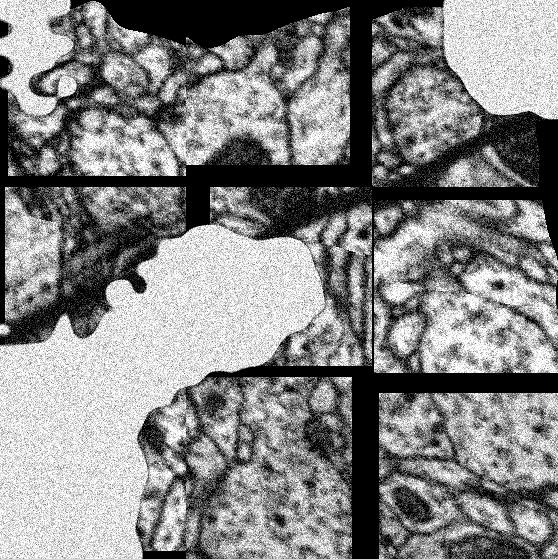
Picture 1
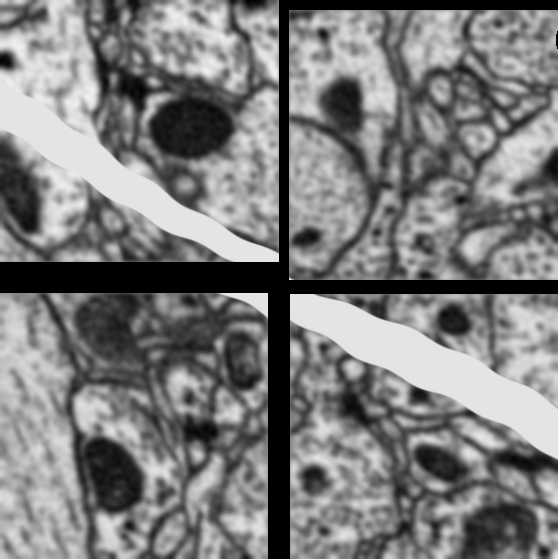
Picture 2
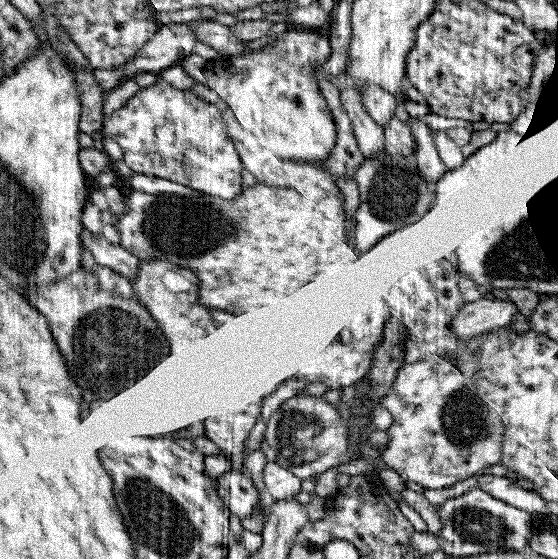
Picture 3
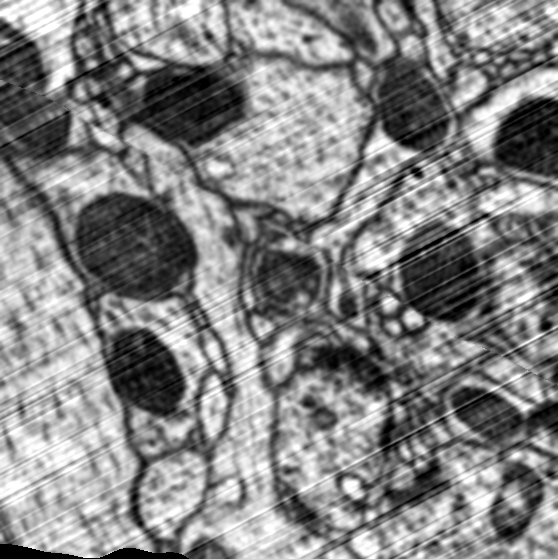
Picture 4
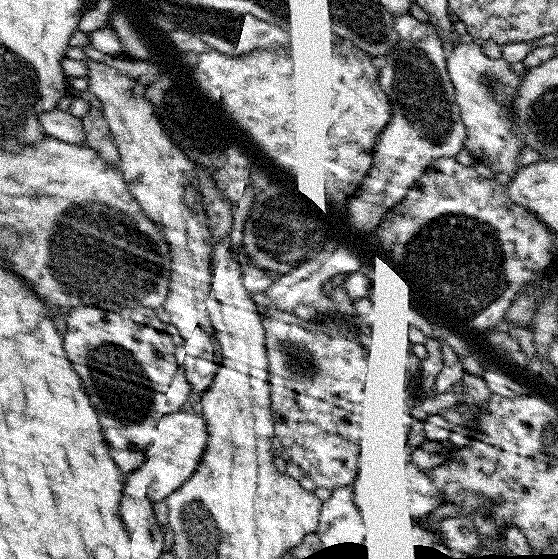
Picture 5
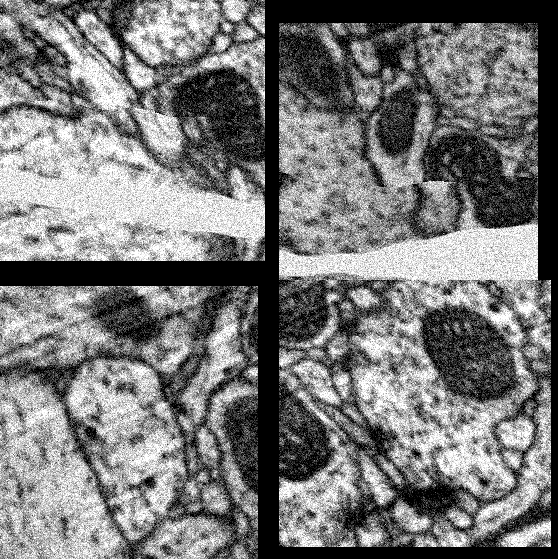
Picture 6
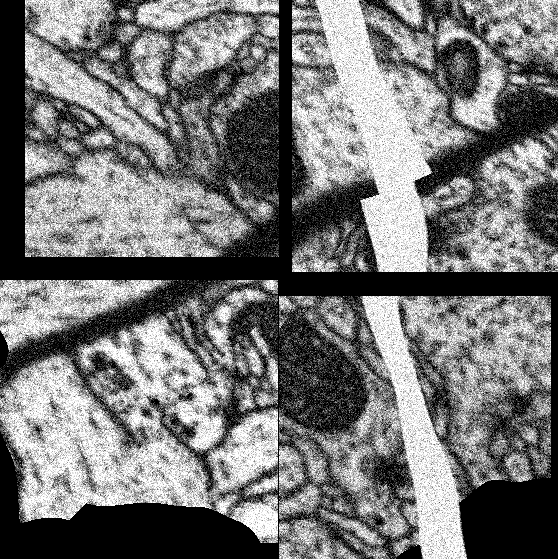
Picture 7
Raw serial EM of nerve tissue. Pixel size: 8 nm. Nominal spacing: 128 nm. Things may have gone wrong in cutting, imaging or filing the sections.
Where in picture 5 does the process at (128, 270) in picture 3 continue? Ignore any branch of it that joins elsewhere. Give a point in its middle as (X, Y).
(59, 124)

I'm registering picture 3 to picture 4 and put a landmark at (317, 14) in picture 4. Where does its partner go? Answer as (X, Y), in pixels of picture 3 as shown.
(287, 88)

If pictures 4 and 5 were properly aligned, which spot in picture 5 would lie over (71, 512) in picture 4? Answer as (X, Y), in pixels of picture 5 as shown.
(46, 527)

